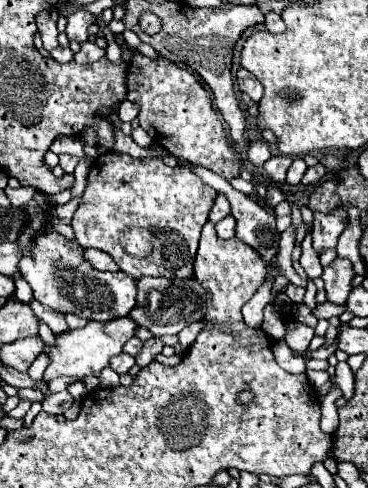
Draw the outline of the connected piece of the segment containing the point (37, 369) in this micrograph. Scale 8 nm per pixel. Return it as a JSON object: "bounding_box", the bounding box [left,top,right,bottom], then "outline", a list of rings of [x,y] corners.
{"bounding_box":[27,355,49,381],"outline":[[[39,355],[39,357],[31,363],[27,375],[29,375],[33,381],[39,381],[39,379],[43,379],[43,371],[47,369],[47,365],[49,365],[49,357],[47,357],[47,355]]]}

